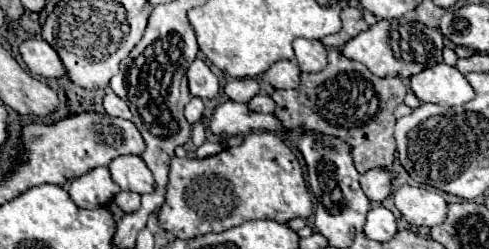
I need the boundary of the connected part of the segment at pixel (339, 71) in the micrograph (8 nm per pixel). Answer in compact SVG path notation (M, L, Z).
M338 50L328 54L328 64L324 70L314 74L302 74L302 82L294 90L274 90L272 98L276 102L274 114L282 120L286 128L306 126L312 132L326 136L340 136L352 146L354 164L360 172L374 166L392 168L396 154L394 140L394 108L402 104L408 88L400 78L378 78L364 64L344 58Z

